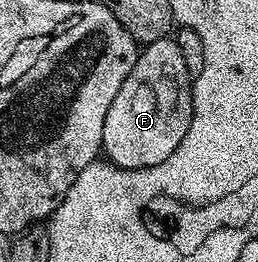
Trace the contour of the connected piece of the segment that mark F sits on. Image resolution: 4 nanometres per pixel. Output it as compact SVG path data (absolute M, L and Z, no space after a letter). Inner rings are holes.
M173 36L161 37L139 52L136 67L128 71L124 87L120 87L116 99L112 99L108 119L104 119L102 153L105 160L117 169L156 167L156 163L164 163L164 159L168 159L168 155L180 147L180 139L188 135L188 123L192 123L192 78L177 40Z

